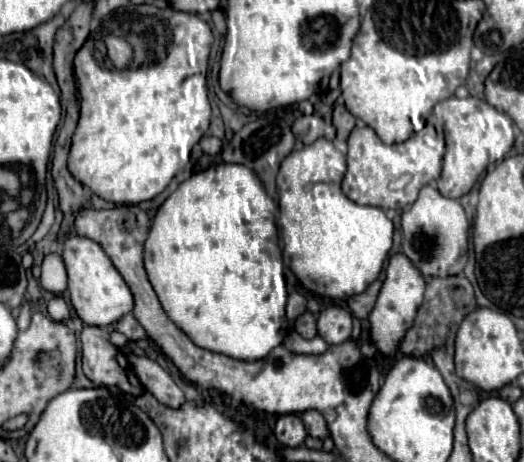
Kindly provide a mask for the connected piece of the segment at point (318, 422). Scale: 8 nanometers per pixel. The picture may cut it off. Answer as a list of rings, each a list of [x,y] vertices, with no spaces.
[[[307,410],[307,412],[301,414],[301,420],[303,420],[303,424],[305,424],[305,428],[307,428],[307,432],[309,432],[311,436],[315,436],[315,438],[319,438],[319,440],[325,440],[325,438],[329,436],[327,422],[325,422],[325,418],[321,416],[321,412],[317,412],[317,410]]]

